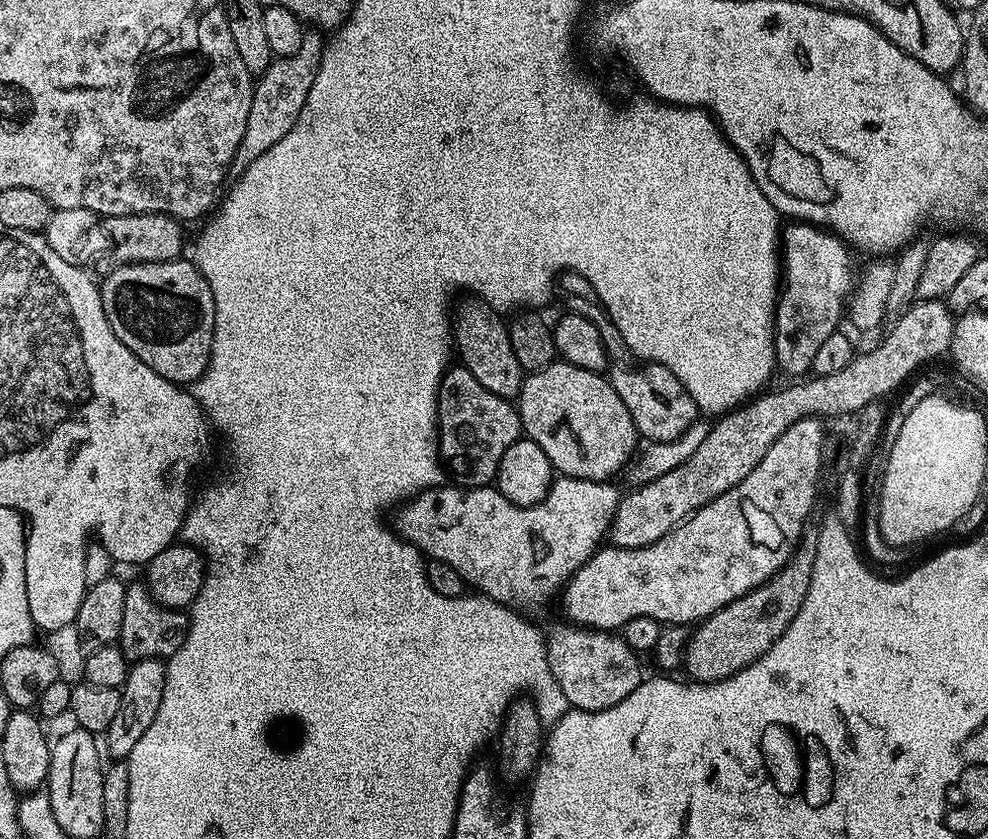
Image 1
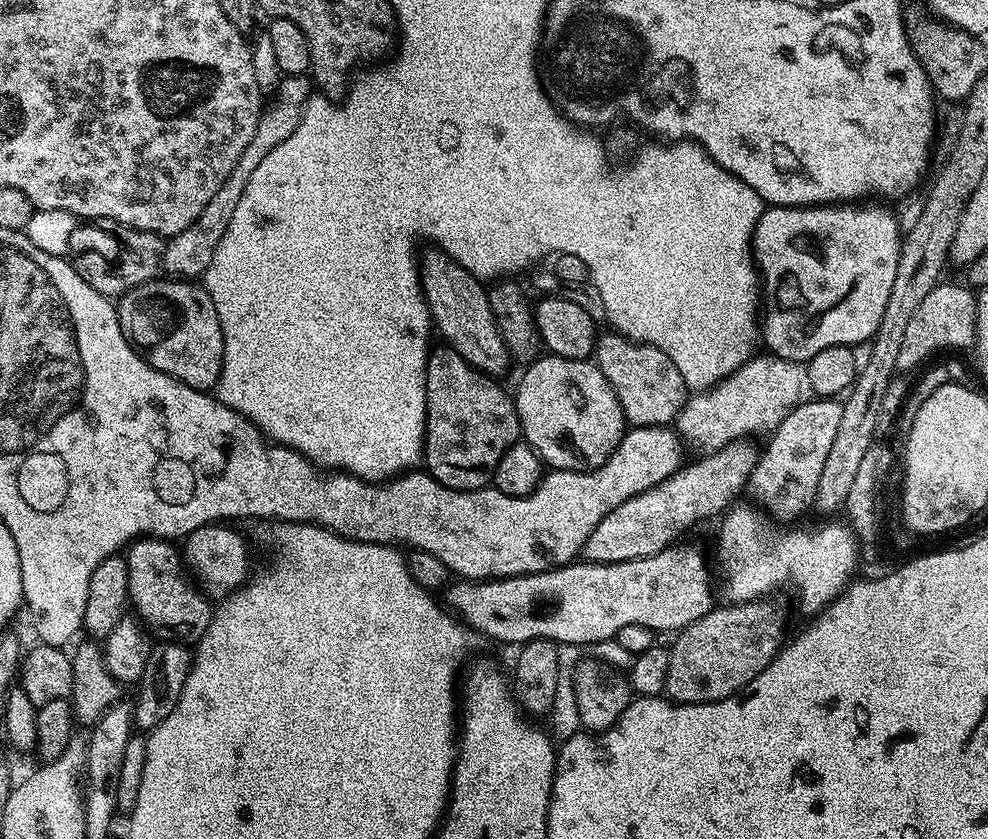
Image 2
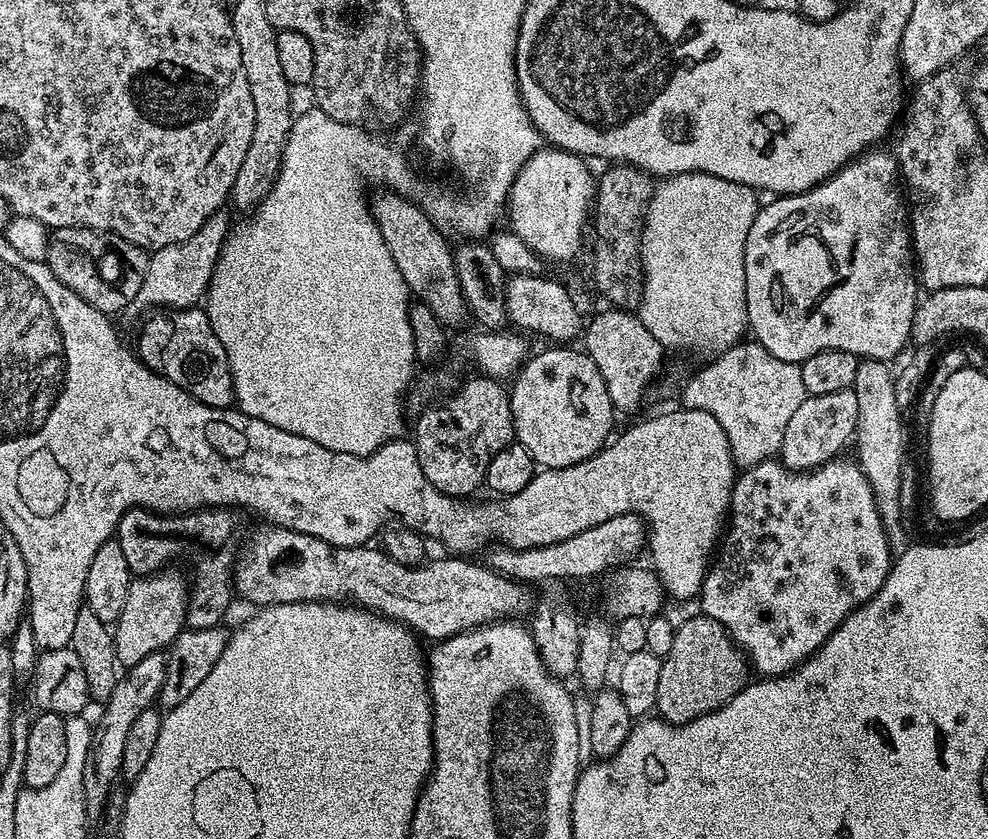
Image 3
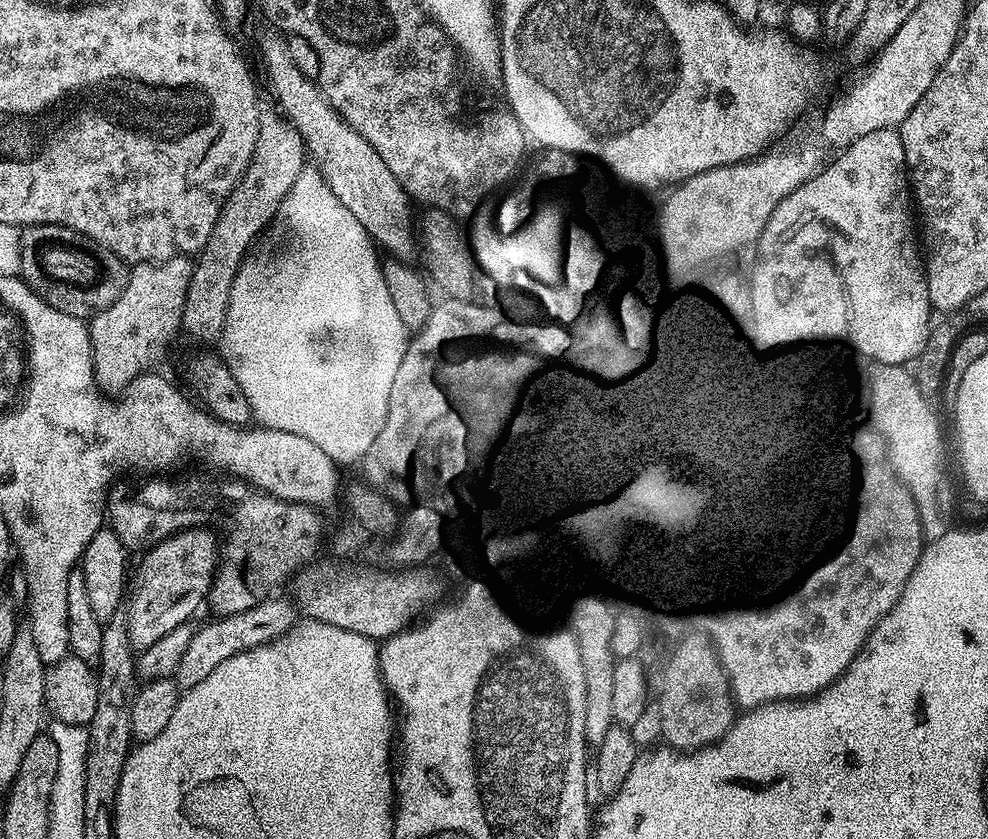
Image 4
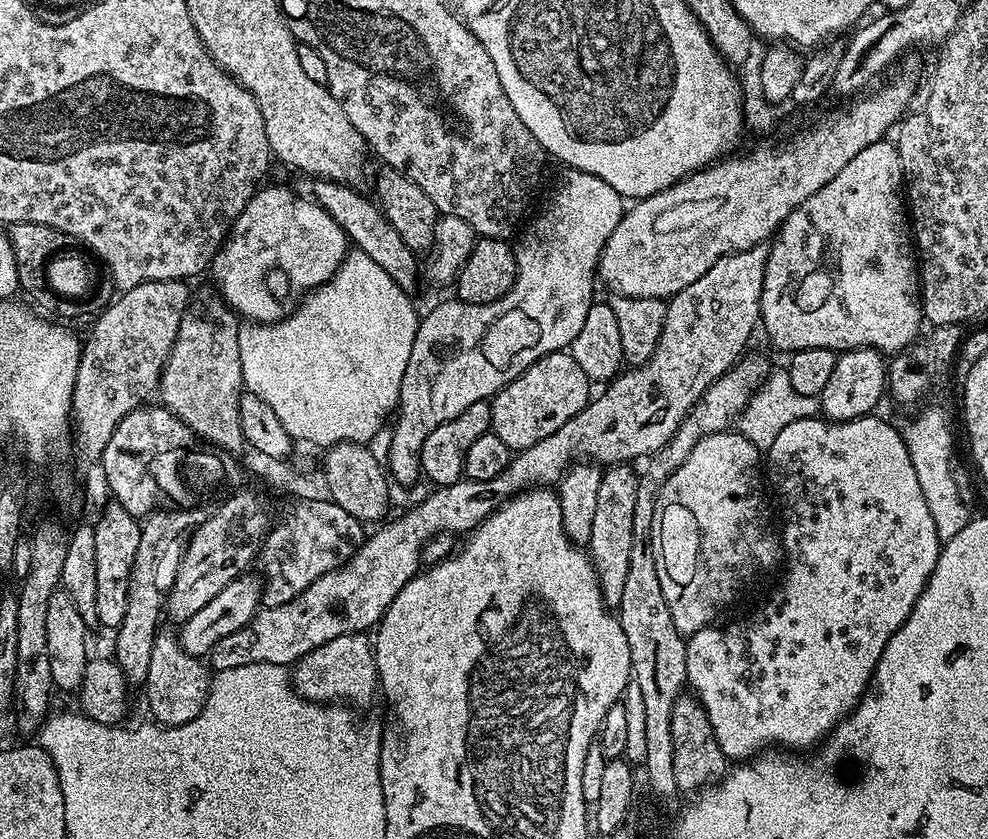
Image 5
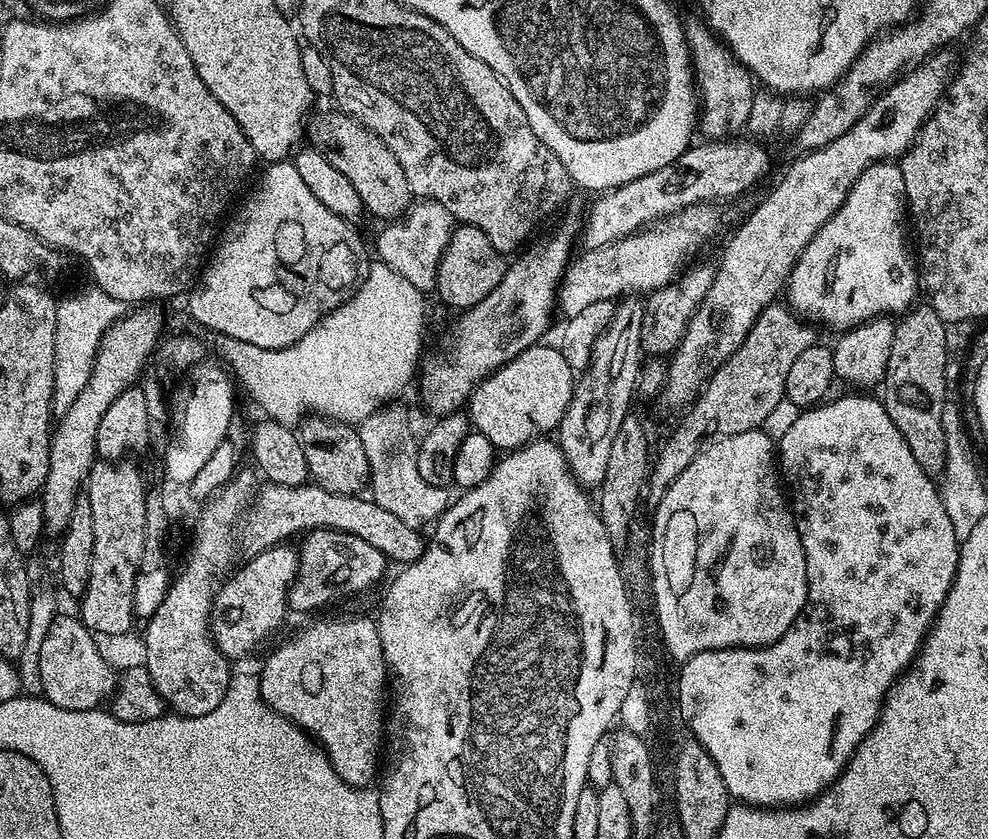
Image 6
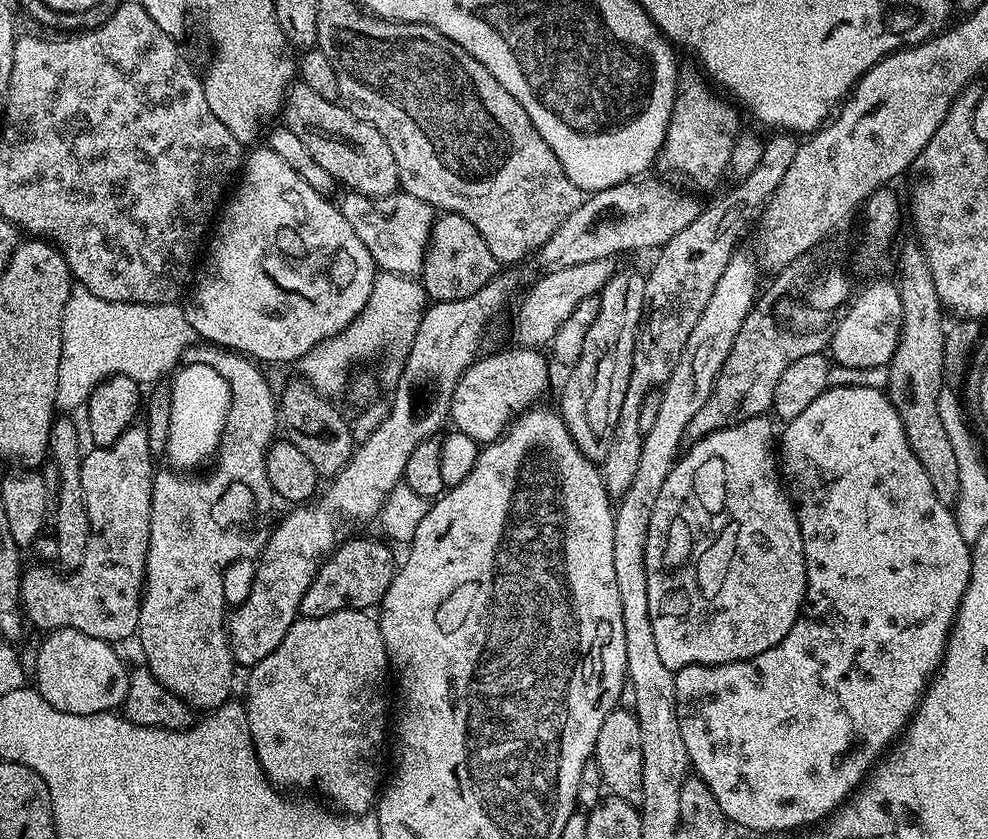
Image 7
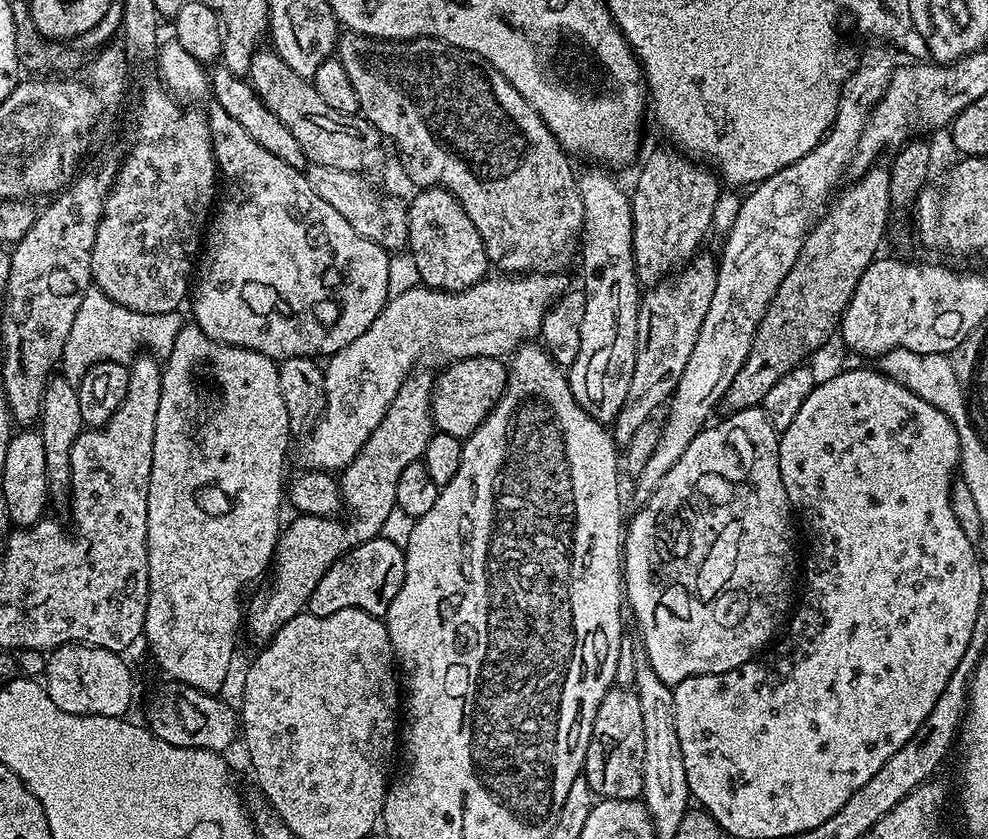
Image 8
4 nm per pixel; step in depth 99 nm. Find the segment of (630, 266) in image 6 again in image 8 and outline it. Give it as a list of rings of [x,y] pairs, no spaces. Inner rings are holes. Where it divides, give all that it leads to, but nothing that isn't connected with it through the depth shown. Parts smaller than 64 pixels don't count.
[[[540,270],[531,274],[516,274],[511,278],[500,274],[497,275],[497,280],[485,278],[461,292],[439,292],[421,286],[406,290],[406,294],[391,297],[378,314],[378,318],[370,322],[366,331],[358,334],[354,342],[342,346],[342,350],[327,357],[323,365],[326,406],[318,423],[303,437],[304,445],[300,448],[300,456],[304,459],[303,467],[333,474],[344,469],[360,453],[370,434],[378,430],[378,422],[382,422],[390,402],[394,402],[394,394],[398,394],[404,379],[413,375],[417,367],[415,364],[427,352],[448,356],[449,361],[465,360],[475,356],[508,358],[516,349],[535,341],[539,337],[542,320],[548,313],[548,307],[570,288],[566,277],[544,275],[548,274]]]

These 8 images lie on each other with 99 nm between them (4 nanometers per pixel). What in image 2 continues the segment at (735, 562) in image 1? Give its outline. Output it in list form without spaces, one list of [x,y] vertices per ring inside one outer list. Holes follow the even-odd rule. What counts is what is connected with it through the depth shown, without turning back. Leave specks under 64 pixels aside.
[[[813,398],[786,414],[775,432],[767,437],[768,445],[759,453],[750,477],[750,492],[777,521],[795,521],[792,520],[795,516],[815,505],[818,478],[834,442],[834,433],[838,431],[843,409],[839,399]],[[680,542],[671,543],[652,557],[634,558],[632,561],[610,562],[609,564],[573,562],[564,565],[562,568],[551,568],[548,572],[535,572],[529,576],[507,576],[501,580],[478,581],[460,578],[455,582],[449,583],[446,588],[446,593],[448,592],[447,607],[453,613],[458,614],[459,619],[467,624],[473,633],[480,635],[481,632],[482,635],[493,636],[494,639],[501,640],[504,644],[516,644],[516,646],[523,646],[529,640],[549,640],[560,646],[562,644],[600,644],[603,640],[611,641],[616,637],[618,630],[622,630],[622,626],[646,626],[656,634],[660,634],[660,632],[675,634],[681,628],[690,626],[690,622],[698,622],[698,618],[705,616],[714,606],[714,600],[712,600],[712,576],[708,573],[708,564],[704,561],[703,554],[698,549],[691,548],[688,544],[680,544]]]

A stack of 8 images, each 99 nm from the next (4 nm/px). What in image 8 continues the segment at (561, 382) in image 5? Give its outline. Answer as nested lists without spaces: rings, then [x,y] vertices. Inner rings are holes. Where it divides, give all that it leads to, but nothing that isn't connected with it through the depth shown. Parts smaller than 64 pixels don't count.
[[[475,356],[465,360],[453,360],[447,366],[449,368],[440,377],[435,377],[432,387],[432,422],[435,431],[467,438],[488,417],[490,410],[500,401],[500,395],[508,387],[508,364],[495,356]]]

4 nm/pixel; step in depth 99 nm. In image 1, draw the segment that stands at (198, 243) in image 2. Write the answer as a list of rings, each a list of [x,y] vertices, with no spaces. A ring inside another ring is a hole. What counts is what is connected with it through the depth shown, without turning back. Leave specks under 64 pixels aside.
[[[309,31],[302,38],[298,54],[273,59],[272,65],[259,73],[250,102],[250,118],[246,118],[246,134],[242,134],[242,142],[238,142],[236,156],[232,160],[230,172],[233,177],[242,175],[250,162],[262,158],[270,146],[282,142],[282,138],[290,134],[294,122],[298,122],[298,114],[302,114],[302,106],[306,106],[306,94],[310,94],[310,86],[314,86],[320,59],[324,57],[326,44],[323,39],[320,41],[319,35],[319,31]]]

